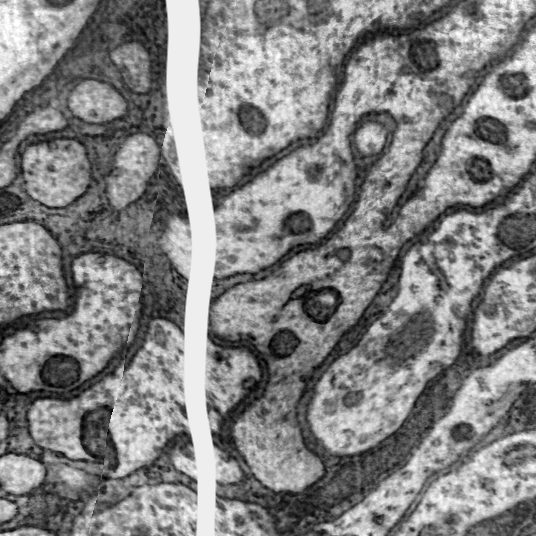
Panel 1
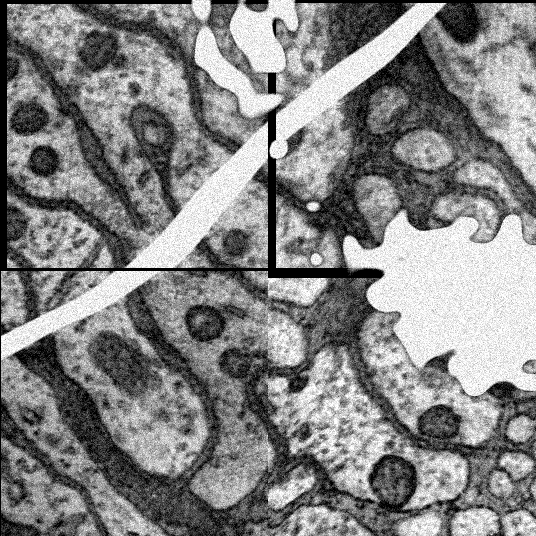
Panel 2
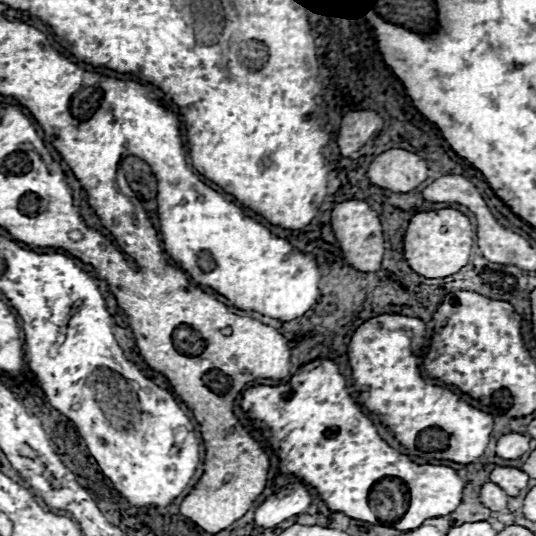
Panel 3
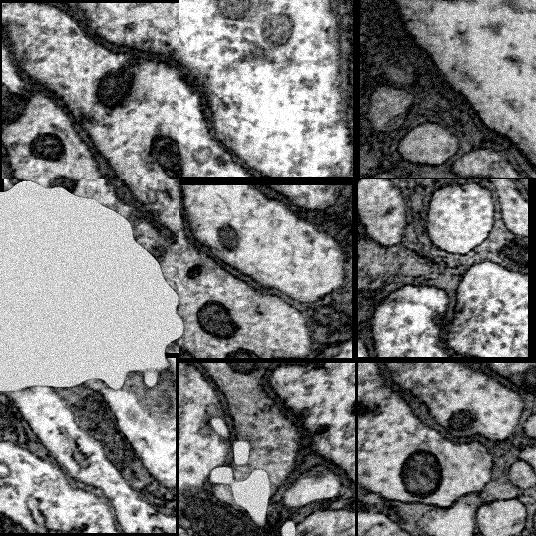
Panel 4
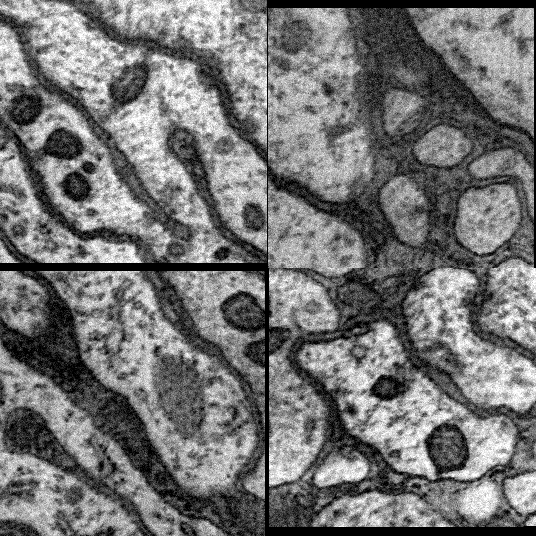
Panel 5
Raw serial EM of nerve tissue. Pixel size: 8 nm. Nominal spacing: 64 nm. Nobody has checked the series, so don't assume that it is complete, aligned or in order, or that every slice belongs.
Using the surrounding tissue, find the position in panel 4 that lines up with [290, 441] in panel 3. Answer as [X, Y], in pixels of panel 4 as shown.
[319, 421]

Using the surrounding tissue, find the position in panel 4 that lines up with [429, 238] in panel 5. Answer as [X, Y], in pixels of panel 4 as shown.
[401, 237]

